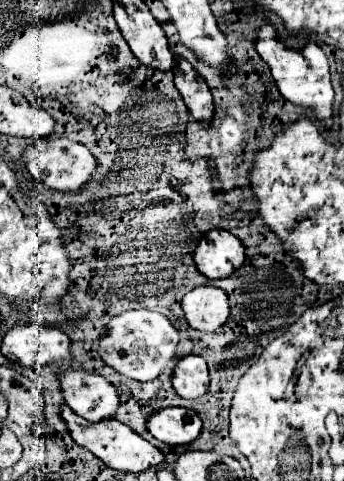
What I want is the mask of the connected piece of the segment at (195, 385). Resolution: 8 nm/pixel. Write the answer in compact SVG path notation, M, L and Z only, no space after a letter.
M187 355L179 359L173 369L173 389L183 399L197 399L205 395L209 387L209 371L203 357Z

